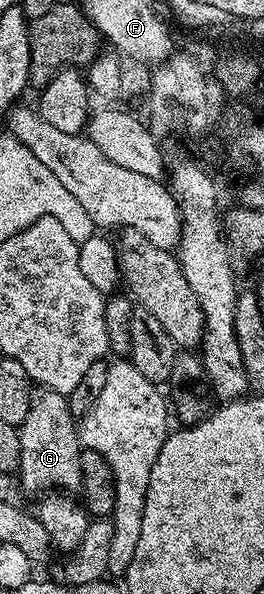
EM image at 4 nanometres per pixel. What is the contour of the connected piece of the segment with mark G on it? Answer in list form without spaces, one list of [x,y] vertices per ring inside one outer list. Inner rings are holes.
[[[34,385],[27,420],[17,431],[21,445],[20,489],[27,495],[42,492],[73,492],[81,484],[81,436],[78,423],[64,394],[49,387]]]

